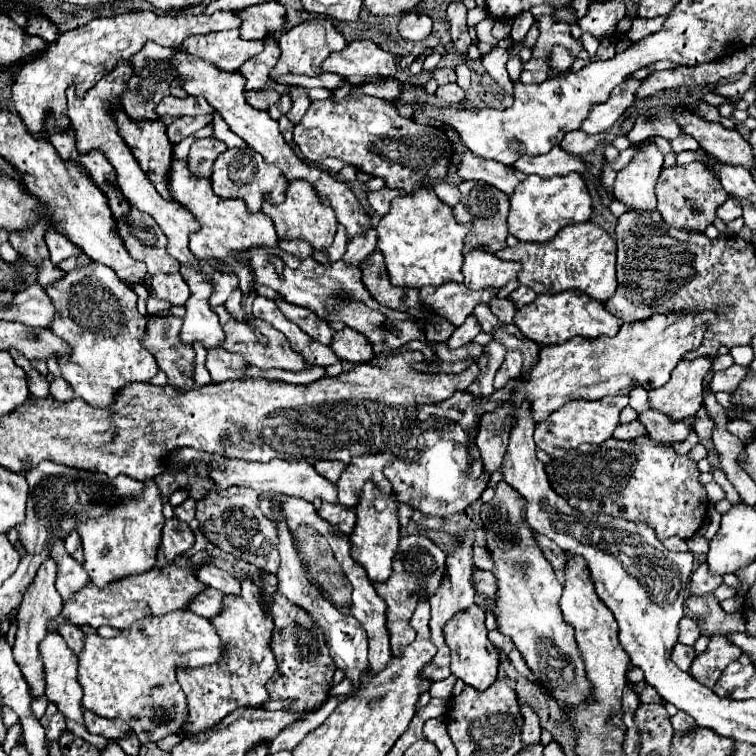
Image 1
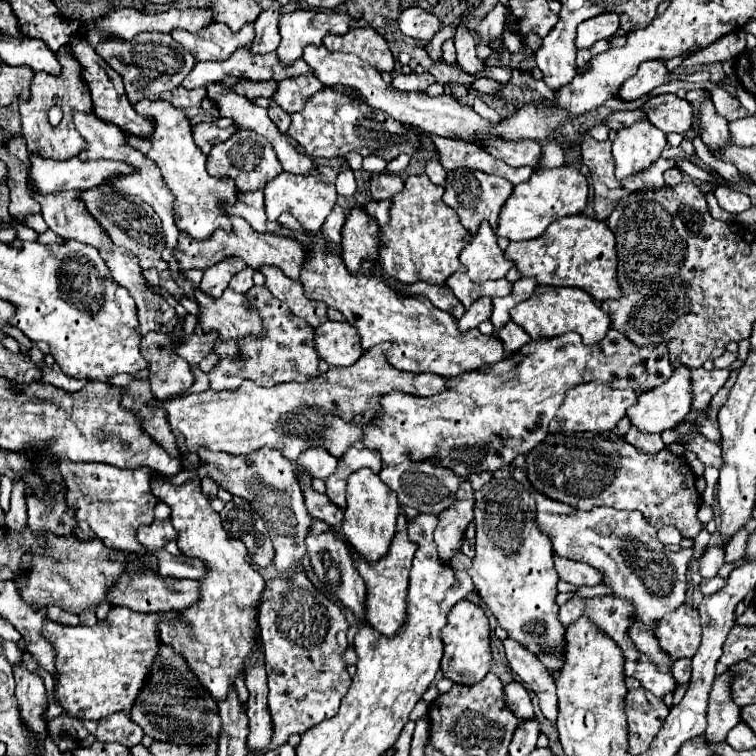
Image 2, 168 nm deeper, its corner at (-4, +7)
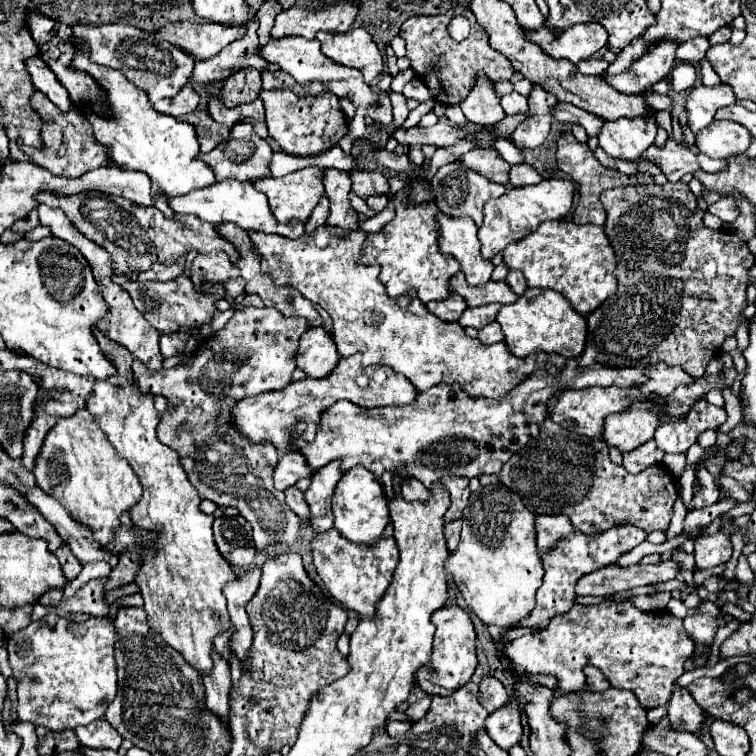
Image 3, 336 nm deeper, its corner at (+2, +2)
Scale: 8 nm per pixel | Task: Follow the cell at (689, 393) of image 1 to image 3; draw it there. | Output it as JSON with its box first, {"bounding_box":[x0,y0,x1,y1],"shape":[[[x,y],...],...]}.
{"bounding_box":[601,402,663,452],"shape":[[[635,402],[625,414],[611,414],[603,422],[601,438],[619,452],[631,452],[653,438],[663,414],[655,402]]]}

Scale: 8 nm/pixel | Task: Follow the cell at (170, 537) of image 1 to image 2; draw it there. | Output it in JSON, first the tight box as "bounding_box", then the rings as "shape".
{"bounding_box":[137,519,177,551],"shape":[[[163,519],[163,521],[153,521],[151,525],[139,527],[137,537],[139,537],[139,543],[145,545],[149,551],[159,551],[171,539],[177,539],[177,531],[175,531],[171,519]]]}

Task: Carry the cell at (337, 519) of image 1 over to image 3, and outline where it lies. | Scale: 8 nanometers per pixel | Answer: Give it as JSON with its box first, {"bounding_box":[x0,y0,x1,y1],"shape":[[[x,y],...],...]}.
{"bounding_box":[285,486,309,520],"shape":[[[291,486],[291,488],[285,490],[285,502],[287,502],[287,506],[289,506],[301,520],[307,520],[307,518],[309,518],[309,508],[305,506],[303,492],[301,492],[297,486]]]}

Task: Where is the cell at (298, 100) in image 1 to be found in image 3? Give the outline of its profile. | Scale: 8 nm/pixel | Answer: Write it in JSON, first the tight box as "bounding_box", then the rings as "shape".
{"bounding_box":[261,70,317,94],"shape":[[[263,70],[261,72],[261,80],[263,80],[263,88],[265,90],[269,90],[269,88],[289,88],[289,90],[293,90],[293,92],[297,92],[297,94],[307,94],[307,90],[309,90],[309,94],[317,88],[317,86],[299,86],[297,82],[293,82],[293,78],[289,78],[289,74],[285,74],[285,72],[281,72],[281,70],[277,70],[277,72],[271,72],[271,70]]]}

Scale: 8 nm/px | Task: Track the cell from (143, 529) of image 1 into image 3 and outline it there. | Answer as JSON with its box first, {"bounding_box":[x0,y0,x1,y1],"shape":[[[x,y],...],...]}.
{"bounding_box":[33,410,141,544],"shape":[[[77,410],[77,414],[57,420],[43,440],[33,474],[37,486],[57,498],[75,522],[93,532],[93,540],[99,544],[111,542],[113,530],[121,526],[119,514],[127,512],[141,498],[141,484],[129,462],[119,458],[105,438],[105,432],[87,410]]]}

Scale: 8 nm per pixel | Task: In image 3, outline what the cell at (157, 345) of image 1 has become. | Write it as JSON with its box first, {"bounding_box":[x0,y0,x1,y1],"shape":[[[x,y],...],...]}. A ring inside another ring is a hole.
{"bounding_box":[133,306,307,550],"shape":[[[267,306],[241,308],[223,330],[203,340],[191,360],[181,364],[197,370],[201,386],[191,386],[191,380],[195,380],[191,370],[159,370],[157,374],[149,374],[137,360],[133,364],[139,390],[143,394],[161,394],[169,404],[165,418],[159,420],[157,438],[179,454],[181,466],[201,498],[217,506],[235,506],[241,512],[253,528],[257,550],[277,540],[297,540],[301,520],[291,510],[285,510],[285,494],[273,490],[273,466],[279,458],[275,446],[271,442],[249,442],[233,424],[231,410],[245,396],[279,390],[291,382],[297,342],[307,328],[305,318],[287,318]],[[235,336],[239,336],[239,350],[237,346],[229,350],[229,338]]]}

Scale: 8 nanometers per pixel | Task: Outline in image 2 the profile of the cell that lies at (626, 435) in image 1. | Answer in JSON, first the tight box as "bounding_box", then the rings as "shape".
{"bounding_box":[625,427,665,453],"shape":[[[631,427],[627,431],[625,441],[635,445],[637,449],[643,449],[643,453],[657,453],[657,451],[661,451],[665,447],[659,433],[643,433],[637,427]]]}

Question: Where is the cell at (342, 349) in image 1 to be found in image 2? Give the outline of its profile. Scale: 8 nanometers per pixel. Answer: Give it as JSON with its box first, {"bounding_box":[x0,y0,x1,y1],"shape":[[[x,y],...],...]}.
{"bounding_box":[315,321,363,367],"shape":[[[327,321],[319,325],[319,329],[315,329],[315,349],[319,349],[319,357],[333,367],[347,367],[363,355],[361,337],[347,321]]]}

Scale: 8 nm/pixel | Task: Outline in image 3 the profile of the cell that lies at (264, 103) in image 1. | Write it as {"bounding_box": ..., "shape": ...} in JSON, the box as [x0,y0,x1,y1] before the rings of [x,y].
{"bounding_box":[223,68,261,108],"shape":[[[243,68],[233,72],[223,82],[223,102],[233,108],[245,102],[253,102],[261,90],[261,76],[255,68]]]}

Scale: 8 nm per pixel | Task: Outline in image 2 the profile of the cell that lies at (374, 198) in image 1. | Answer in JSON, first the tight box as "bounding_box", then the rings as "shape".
{"bounding_box":[371,173,403,201],"shape":[[[379,173],[379,175],[373,175],[371,177],[371,195],[375,201],[385,201],[385,199],[391,199],[393,195],[401,193],[403,191],[403,181],[399,175],[393,175],[393,173]]]}

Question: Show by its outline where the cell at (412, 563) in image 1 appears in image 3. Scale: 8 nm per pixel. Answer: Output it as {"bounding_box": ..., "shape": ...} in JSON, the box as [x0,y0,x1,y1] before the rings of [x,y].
{"bounding_box":[311,528,397,618],"shape":[[[331,528],[311,540],[311,554],[317,576],[325,582],[331,596],[343,608],[357,612],[359,618],[373,618],[377,598],[381,598],[385,586],[389,586],[393,570],[397,566],[397,544],[393,542],[393,538],[381,538],[371,546],[355,546]]]}

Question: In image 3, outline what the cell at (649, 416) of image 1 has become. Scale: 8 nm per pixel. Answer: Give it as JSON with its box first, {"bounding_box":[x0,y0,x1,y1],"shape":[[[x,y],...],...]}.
{"bounding_box":[719,474,753,502],"shape":[[[721,474],[719,480],[721,480],[725,492],[727,492],[733,500],[739,500],[739,502],[751,502],[751,500],[753,500],[753,492],[745,490],[745,488],[743,488],[741,484],[737,484],[733,478],[727,478],[725,474]]]}

